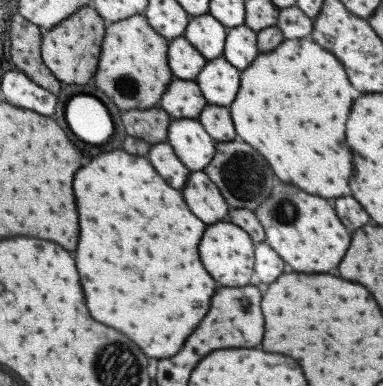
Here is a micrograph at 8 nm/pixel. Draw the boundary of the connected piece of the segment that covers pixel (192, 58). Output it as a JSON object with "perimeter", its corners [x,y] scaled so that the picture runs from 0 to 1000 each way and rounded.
{"perimeter":[[[467,93],[441,111],[436,158],[462,205],[509,205],[538,153],[478,93]]]}

